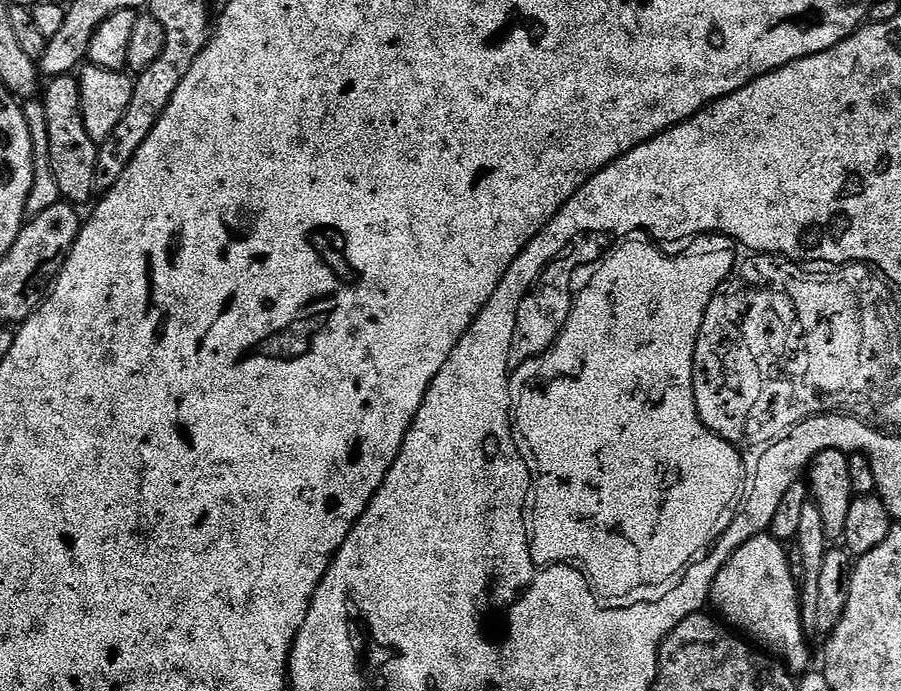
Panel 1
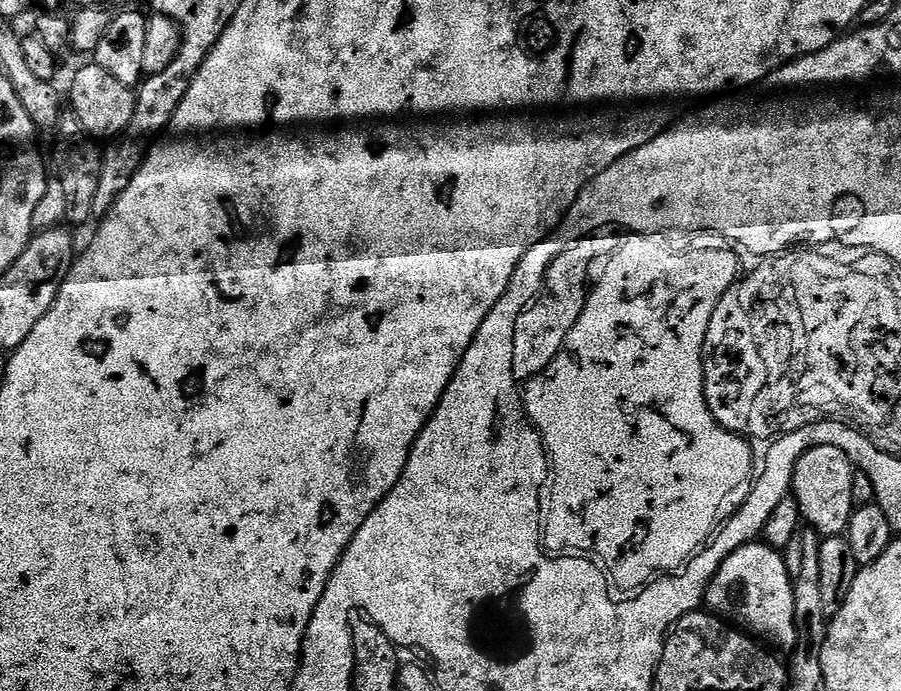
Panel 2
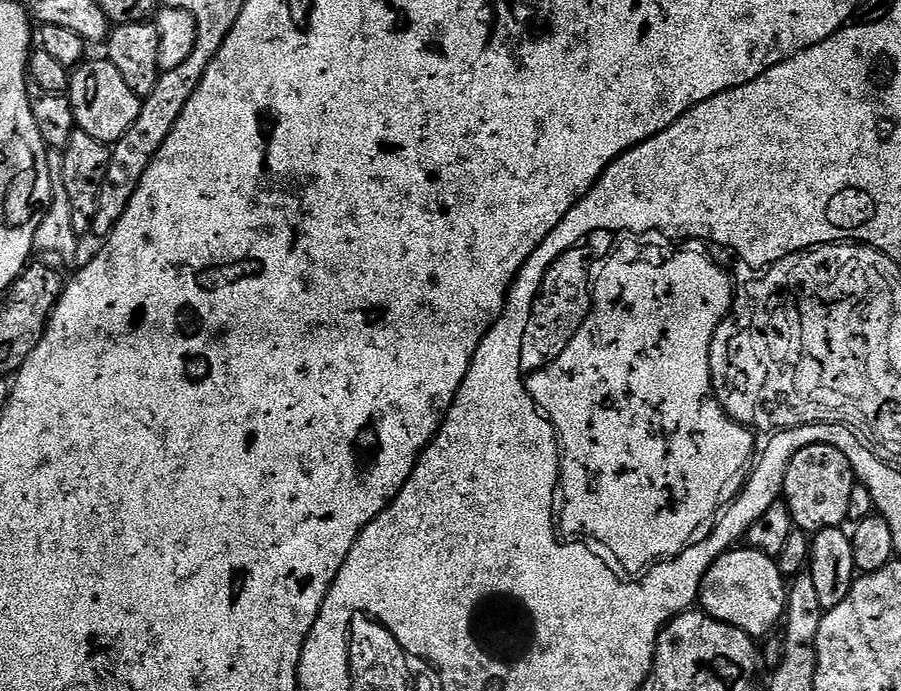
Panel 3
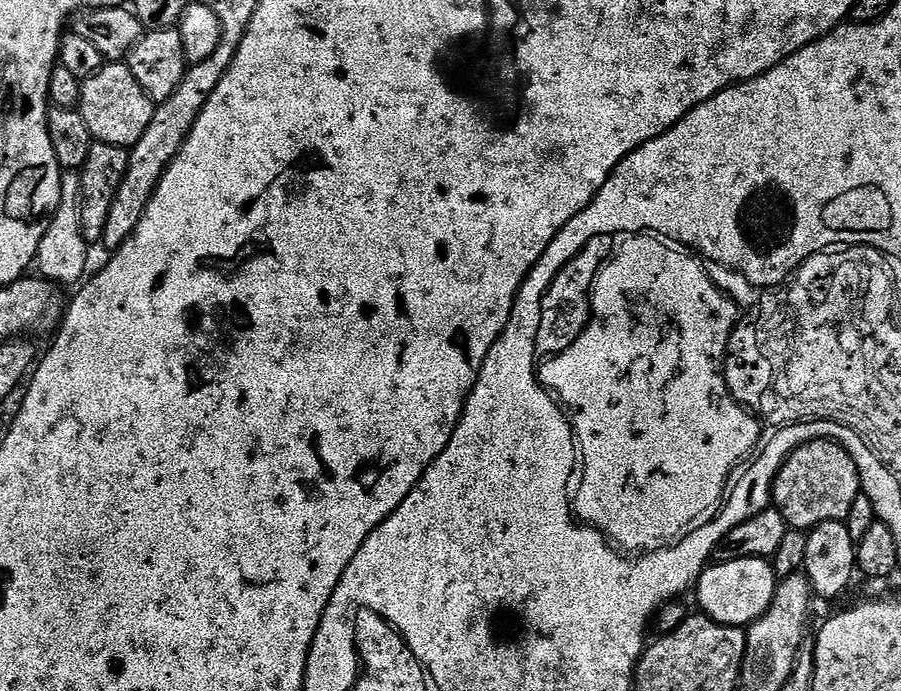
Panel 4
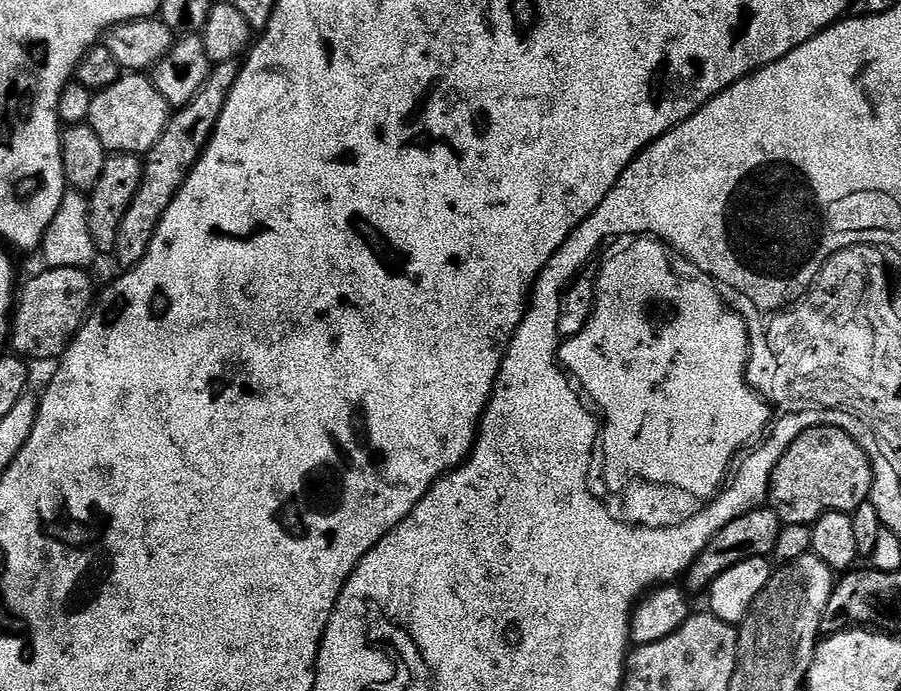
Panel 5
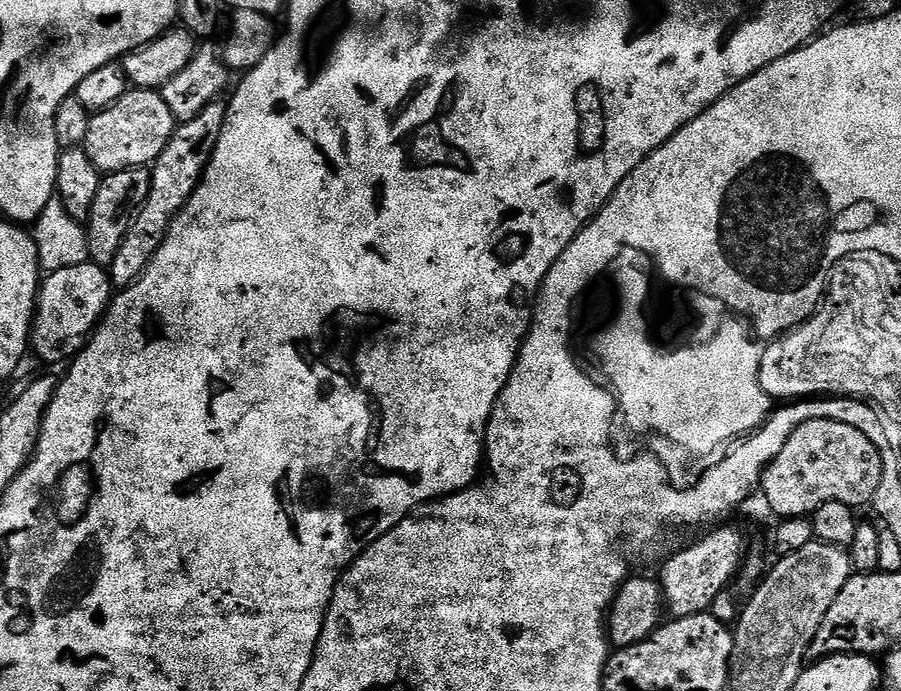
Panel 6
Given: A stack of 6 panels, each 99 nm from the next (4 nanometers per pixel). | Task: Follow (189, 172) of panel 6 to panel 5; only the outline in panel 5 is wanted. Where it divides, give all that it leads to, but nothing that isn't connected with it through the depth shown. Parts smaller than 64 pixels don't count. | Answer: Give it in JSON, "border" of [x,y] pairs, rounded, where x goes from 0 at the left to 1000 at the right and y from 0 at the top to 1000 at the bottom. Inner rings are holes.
{"border":[[[254,90],[239,94],[233,109],[228,114],[223,129],[213,146],[199,158],[188,172],[180,200],[175,200],[173,210],[164,219],[159,233],[160,250],[155,259],[153,275],[147,288],[147,297],[140,304],[129,339],[129,357],[127,372],[134,382],[134,389],[150,388],[151,381],[162,368],[164,352],[169,347],[171,333],[186,301],[188,292],[204,266],[204,259],[222,230],[226,210],[235,198],[244,162],[253,140],[253,132],[260,124],[263,94]]]}

